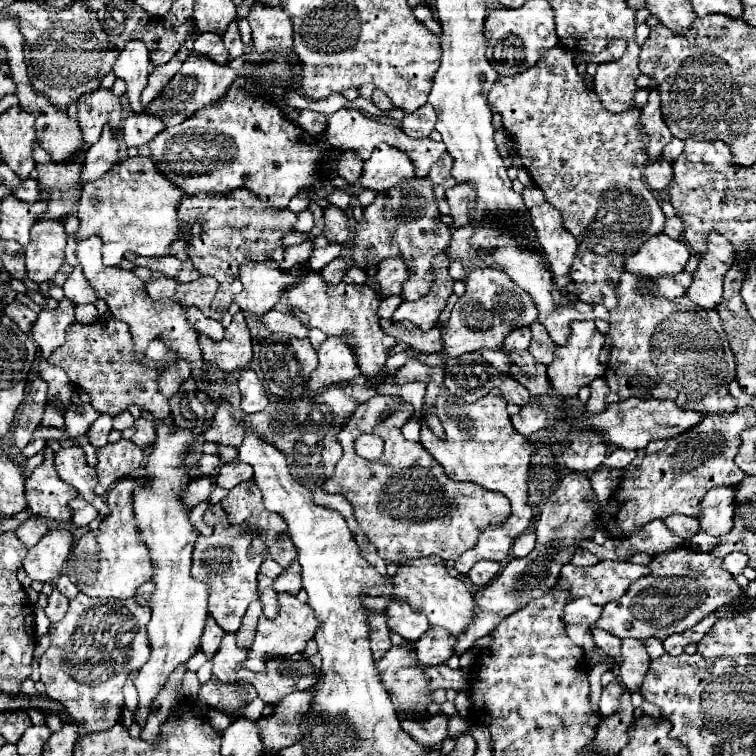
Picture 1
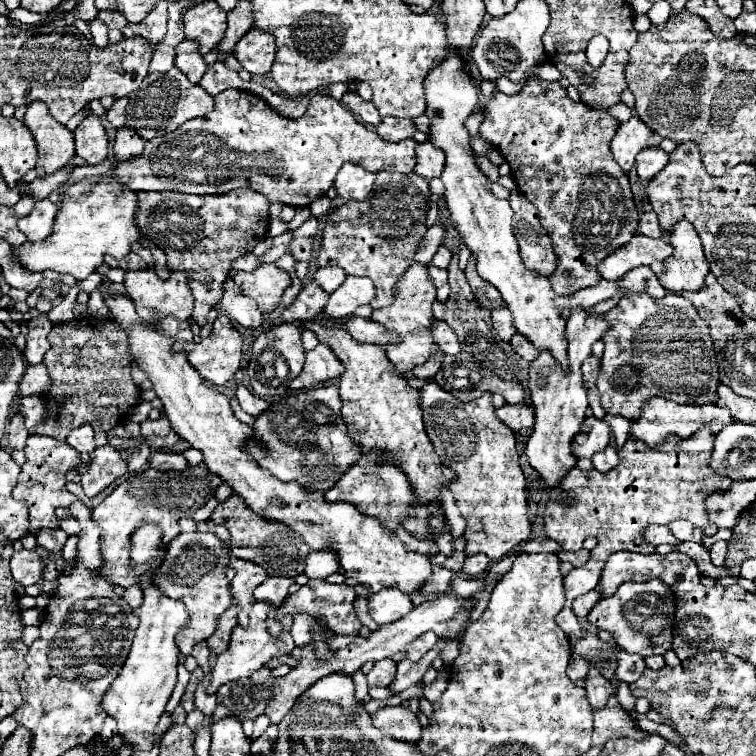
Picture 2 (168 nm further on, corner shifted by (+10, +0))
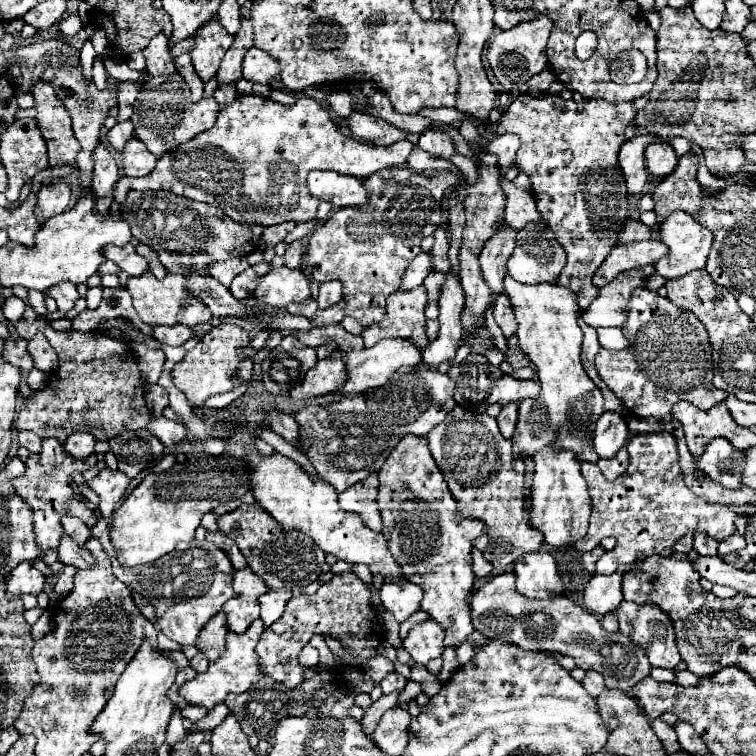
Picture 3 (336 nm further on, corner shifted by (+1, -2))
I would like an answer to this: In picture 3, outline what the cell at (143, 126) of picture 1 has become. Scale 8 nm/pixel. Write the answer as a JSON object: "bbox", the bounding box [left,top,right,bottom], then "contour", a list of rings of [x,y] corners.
{"bbox":[123,139,157,177],"contour":[[[129,139],[123,149],[123,173],[129,177],[143,177],[155,169],[157,159],[147,151],[139,139]]]}

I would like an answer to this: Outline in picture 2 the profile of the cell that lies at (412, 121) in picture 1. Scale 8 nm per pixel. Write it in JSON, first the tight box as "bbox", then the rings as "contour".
{"bbox":[376,117,416,141],"contour":[[[384,117],[376,131],[386,141],[402,141],[402,139],[408,139],[408,137],[412,137],[416,133],[416,123],[412,119]]]}

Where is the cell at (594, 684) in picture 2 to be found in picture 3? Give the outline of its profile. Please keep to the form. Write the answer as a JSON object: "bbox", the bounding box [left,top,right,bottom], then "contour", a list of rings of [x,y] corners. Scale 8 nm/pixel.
{"bbox":[581,671,605,697],"contour":[[[587,671],[587,675],[583,677],[581,685],[587,689],[589,695],[593,697],[599,697],[599,693],[605,689],[605,683],[603,683],[603,675],[595,673],[595,671]]]}

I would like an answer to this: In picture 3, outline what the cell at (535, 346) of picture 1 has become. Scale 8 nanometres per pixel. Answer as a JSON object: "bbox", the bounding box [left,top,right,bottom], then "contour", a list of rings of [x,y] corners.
{"bbox":[505,335,529,369],"contour":[[[511,335],[511,337],[507,339],[505,361],[507,361],[513,369],[521,369],[521,367],[527,367],[527,365],[529,365],[529,357],[521,351],[519,341],[517,341],[517,337],[515,337],[515,335]]]}

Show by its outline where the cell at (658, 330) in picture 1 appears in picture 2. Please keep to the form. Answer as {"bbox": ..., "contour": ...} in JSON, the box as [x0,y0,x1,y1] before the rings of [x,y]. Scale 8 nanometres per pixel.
{"bbox":[596,297,720,421],"contour":[[[624,297],[614,309],[602,313],[602,317],[610,323],[610,329],[602,335],[606,349],[596,385],[606,413],[632,421],[640,415],[642,403],[654,395],[684,405],[718,401],[716,387],[720,385],[720,373],[710,329],[686,297]]]}

